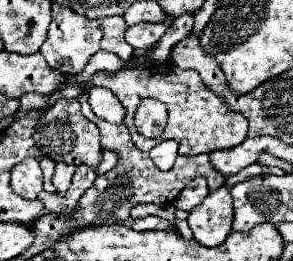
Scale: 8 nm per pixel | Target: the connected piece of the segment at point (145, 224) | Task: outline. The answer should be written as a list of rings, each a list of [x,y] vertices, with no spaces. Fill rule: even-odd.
[[[143,217],[143,219],[135,219],[131,225],[135,231],[151,231],[151,229],[169,229],[169,223],[161,217]]]

